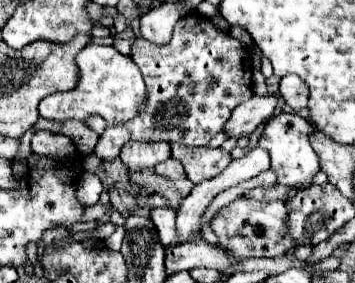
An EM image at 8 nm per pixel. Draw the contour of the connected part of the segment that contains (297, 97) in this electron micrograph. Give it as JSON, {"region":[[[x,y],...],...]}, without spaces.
{"region":[[[286,75],[280,81],[280,95],[284,97],[286,105],[292,109],[306,107],[308,103],[308,85],[298,75]]]}

